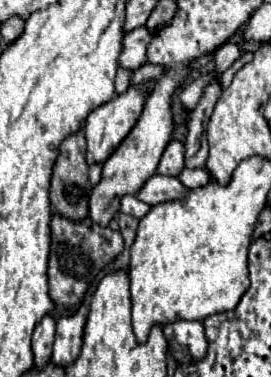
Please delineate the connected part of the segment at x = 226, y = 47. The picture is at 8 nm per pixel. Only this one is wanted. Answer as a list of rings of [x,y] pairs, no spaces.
[[[227,42],[223,44],[217,52],[215,52],[215,74],[221,76],[227,68],[233,66],[235,60],[239,60],[243,56],[241,44],[239,42]]]

